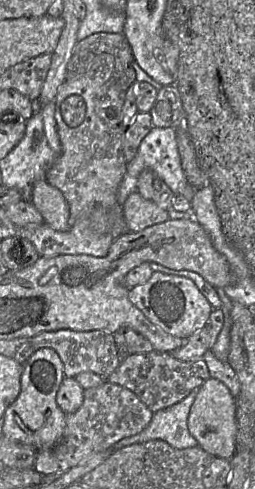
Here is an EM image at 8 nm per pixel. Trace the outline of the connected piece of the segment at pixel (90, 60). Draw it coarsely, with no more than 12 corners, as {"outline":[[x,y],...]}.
{"outline":[[123,33],[77,41],[66,80],[91,65],[109,66],[95,94],[95,111],[109,126],[122,123],[135,57]]}

